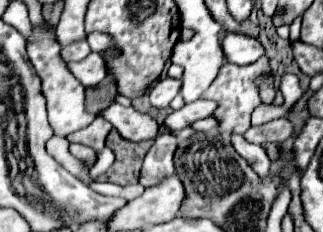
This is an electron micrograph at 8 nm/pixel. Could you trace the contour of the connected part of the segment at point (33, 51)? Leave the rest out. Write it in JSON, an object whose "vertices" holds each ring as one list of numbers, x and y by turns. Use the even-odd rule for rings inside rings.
{"vertices":[[44,22,42,28,32,26,32,34,28,38,26,50,28,50,28,58,30,58,32,66,38,70,38,74,42,78,42,92,44,92,44,98,48,104,48,122,50,122,54,134,68,136,68,134,92,124,96,116,84,108,84,90,86,88,62,60,62,54,60,54,62,46,56,40,56,32,48,22]]}

